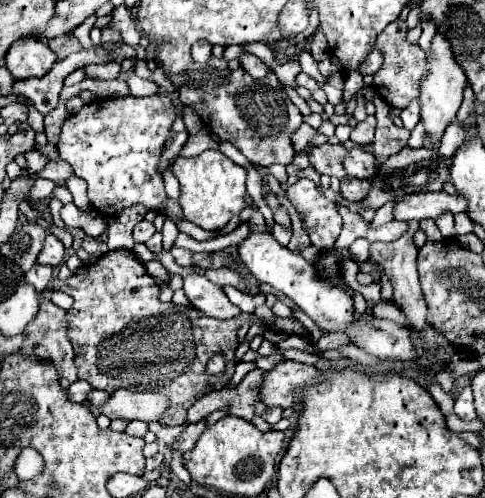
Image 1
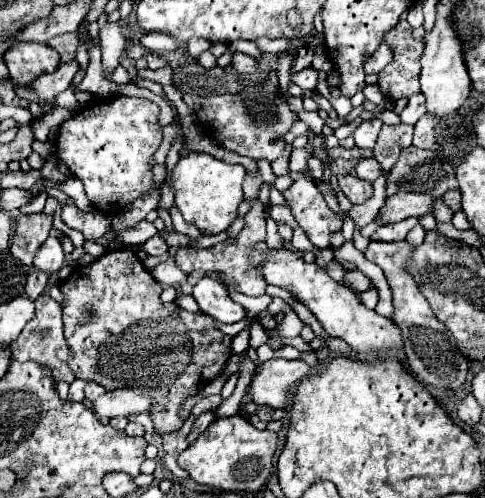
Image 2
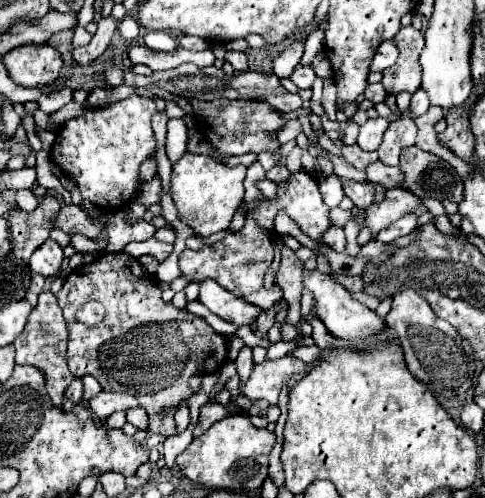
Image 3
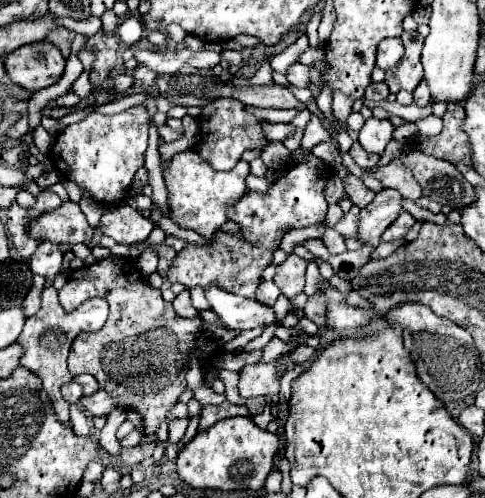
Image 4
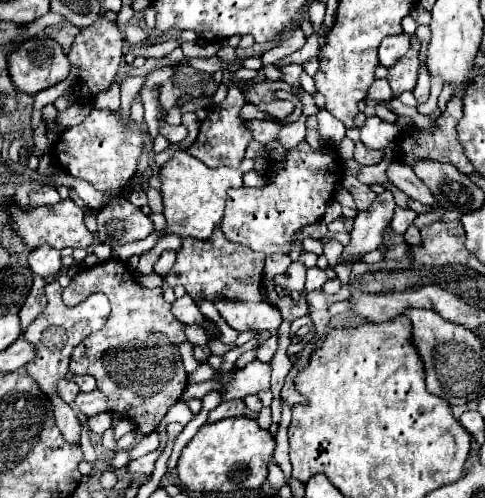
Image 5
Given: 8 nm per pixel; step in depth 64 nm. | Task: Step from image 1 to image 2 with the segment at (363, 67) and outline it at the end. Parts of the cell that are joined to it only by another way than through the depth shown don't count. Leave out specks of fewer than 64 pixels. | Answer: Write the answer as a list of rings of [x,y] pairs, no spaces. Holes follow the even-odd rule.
[[[382,44],[364,64],[364,72],[366,74],[378,74],[386,64],[390,62],[390,50],[386,48],[386,44]]]

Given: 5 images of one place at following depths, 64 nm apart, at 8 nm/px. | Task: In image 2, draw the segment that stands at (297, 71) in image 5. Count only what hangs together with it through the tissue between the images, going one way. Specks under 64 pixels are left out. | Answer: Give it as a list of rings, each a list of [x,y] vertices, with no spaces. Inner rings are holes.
[[[304,68],[298,74],[292,74],[292,82],[298,84],[304,90],[314,90],[316,88],[316,70],[312,68]]]

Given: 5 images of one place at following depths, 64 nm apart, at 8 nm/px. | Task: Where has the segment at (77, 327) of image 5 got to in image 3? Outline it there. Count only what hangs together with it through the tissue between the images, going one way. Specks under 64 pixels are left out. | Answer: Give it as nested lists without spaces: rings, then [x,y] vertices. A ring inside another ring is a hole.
[[[50,290],[42,292],[36,308],[32,310],[26,322],[24,332],[14,340],[14,348],[16,348],[16,364],[32,364],[44,372],[48,382],[48,394],[56,406],[62,406],[62,392],[74,380],[74,376],[66,366],[66,342],[68,342],[68,332],[64,326],[62,308],[58,306],[58,300]],[[92,300],[77,311],[76,318],[89,327],[95,327],[104,318],[104,306],[100,302]]]

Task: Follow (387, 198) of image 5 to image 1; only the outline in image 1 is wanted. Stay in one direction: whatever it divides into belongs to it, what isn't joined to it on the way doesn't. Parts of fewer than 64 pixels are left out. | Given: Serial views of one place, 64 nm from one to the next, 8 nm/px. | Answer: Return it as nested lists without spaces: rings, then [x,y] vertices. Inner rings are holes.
[[[414,192],[402,196],[394,208],[394,220],[424,220],[438,218],[444,212],[460,214],[468,210],[468,200],[460,194],[440,192]]]

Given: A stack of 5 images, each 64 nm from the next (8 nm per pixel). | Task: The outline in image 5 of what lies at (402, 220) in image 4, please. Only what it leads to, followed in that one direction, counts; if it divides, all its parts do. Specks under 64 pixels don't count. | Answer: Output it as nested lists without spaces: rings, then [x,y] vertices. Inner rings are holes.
[[[396,208],[396,214],[394,214],[392,222],[390,222],[390,230],[396,232],[396,234],[404,234],[414,224],[414,218],[416,218],[416,212],[414,210]]]

